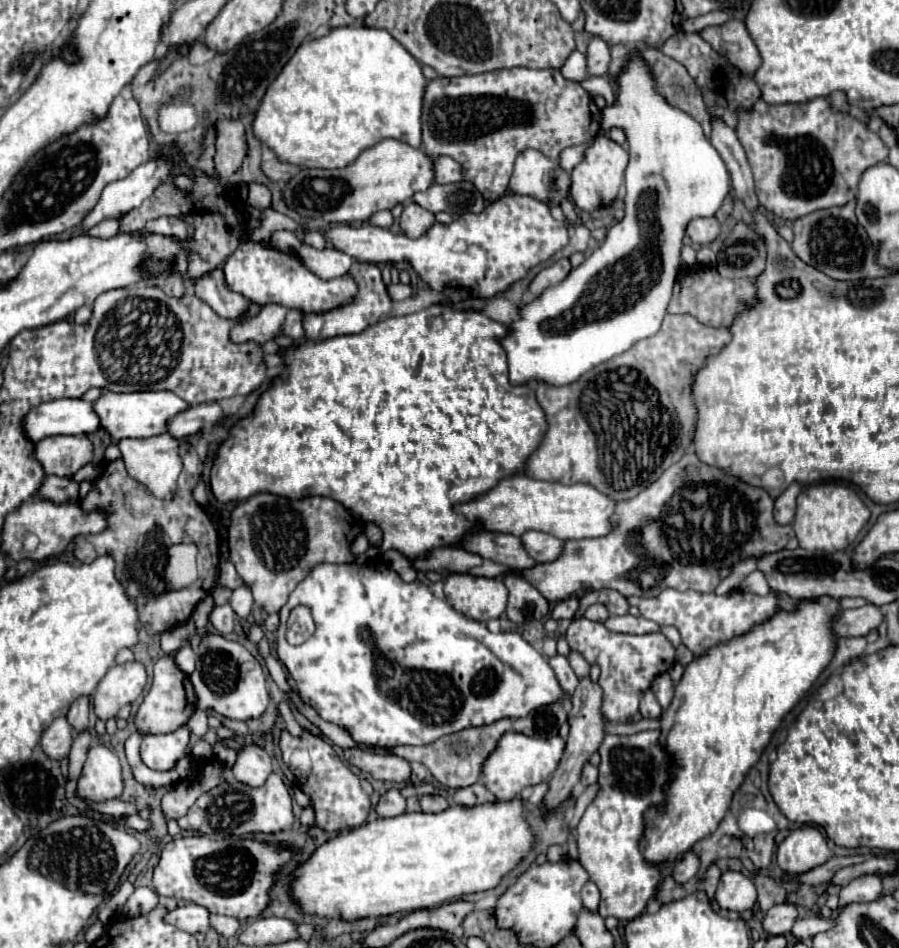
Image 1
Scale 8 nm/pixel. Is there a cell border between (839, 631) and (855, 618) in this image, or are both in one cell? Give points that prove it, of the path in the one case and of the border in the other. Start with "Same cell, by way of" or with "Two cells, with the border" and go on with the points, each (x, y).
Same cell, by way of (843, 619)

